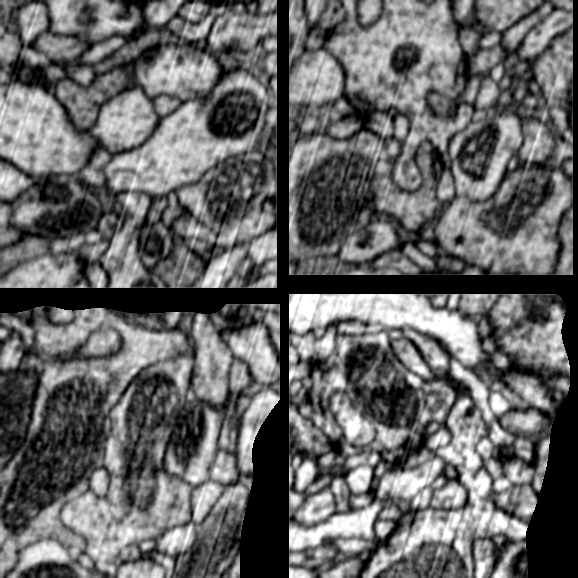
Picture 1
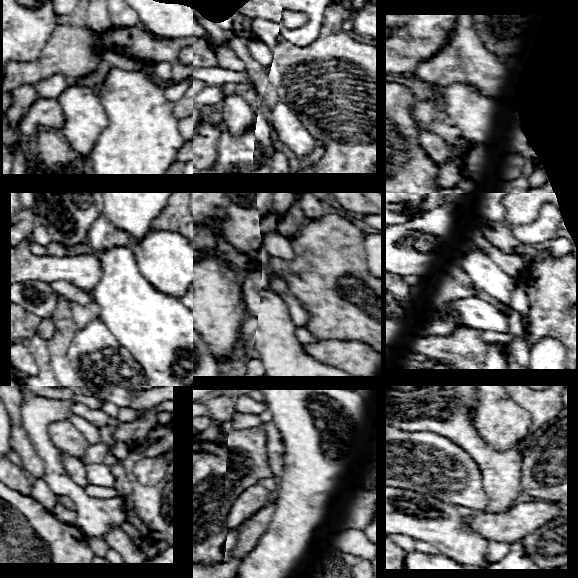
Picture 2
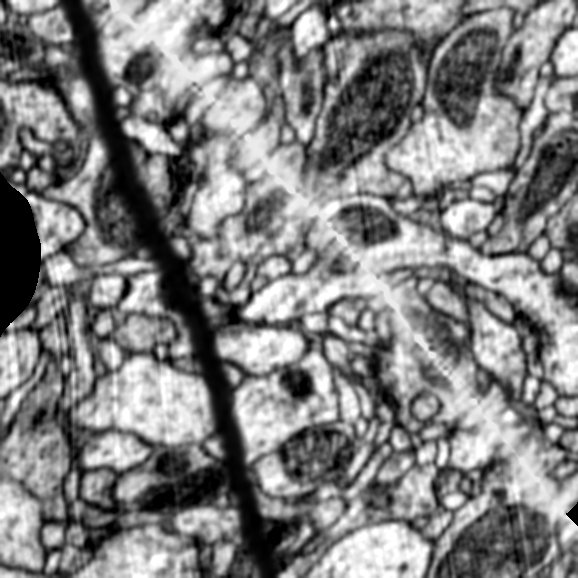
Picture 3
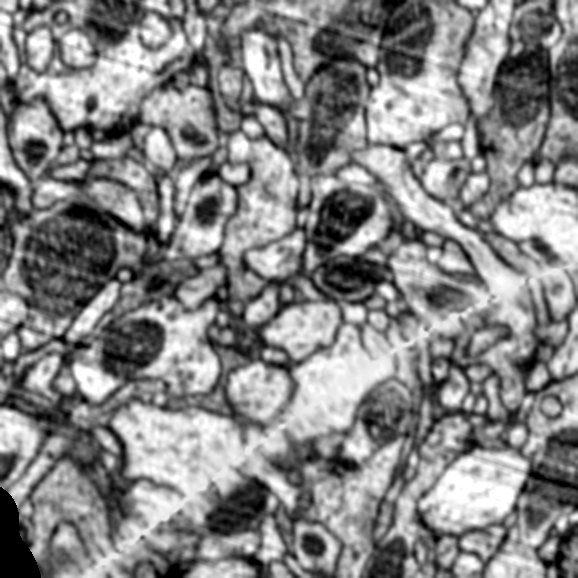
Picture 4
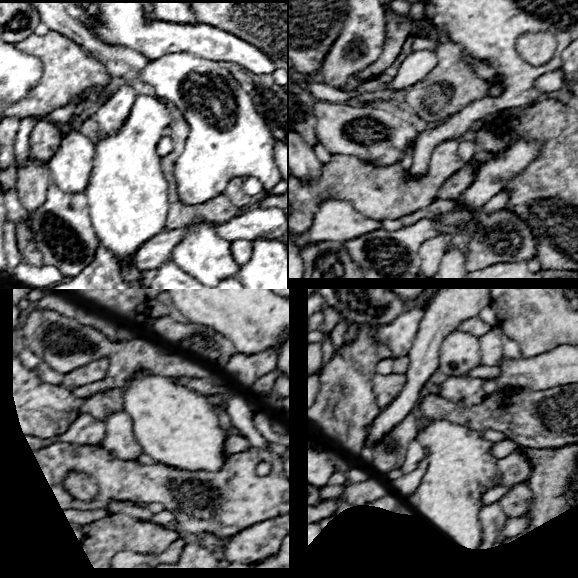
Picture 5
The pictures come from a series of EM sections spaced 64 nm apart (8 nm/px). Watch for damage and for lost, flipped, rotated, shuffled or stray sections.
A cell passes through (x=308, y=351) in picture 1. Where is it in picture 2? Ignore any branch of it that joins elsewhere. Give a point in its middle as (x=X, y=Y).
(x=246, y=405)

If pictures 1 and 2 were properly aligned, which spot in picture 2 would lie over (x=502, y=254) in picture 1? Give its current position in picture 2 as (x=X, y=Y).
(x=318, y=287)

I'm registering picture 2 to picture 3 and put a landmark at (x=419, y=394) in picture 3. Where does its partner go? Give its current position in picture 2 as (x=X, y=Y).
(x=155, y=468)

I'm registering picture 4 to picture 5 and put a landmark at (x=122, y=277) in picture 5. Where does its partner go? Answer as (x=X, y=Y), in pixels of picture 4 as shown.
(x=290, y=457)

